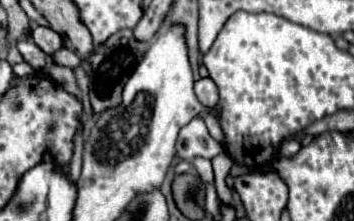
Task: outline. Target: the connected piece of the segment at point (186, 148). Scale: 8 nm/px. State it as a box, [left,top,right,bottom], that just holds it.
[177,117,223,161]

